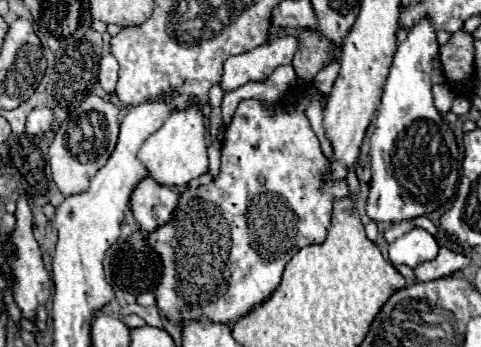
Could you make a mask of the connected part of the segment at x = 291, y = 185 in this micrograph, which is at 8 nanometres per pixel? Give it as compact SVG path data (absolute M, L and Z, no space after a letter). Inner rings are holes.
M243 100L239 104L231 124L225 130L225 138L223 138L223 146L221 146L221 172L219 172L219 176L207 186L185 190L179 198L173 220L167 222L165 226L157 228L157 232L147 236L147 244L163 260L163 278L161 278L161 284L157 286L157 290L155 290L155 296L157 296L159 310L169 318L169 322L175 322L175 326L177 326L177 320L181 320L181 316L213 316L213 320L221 320L223 324L231 324L271 296L271 292L279 286L283 268L293 258L293 254L299 252L303 246L321 244L325 240L327 230L329 230L329 222L331 222L333 200L337 196L349 194L345 180L341 180L341 184L321 184L321 168L325 168L325 156L321 152L321 146L319 146L315 132L311 130L307 116L303 112L281 112L281 110L269 112L267 106L259 100ZM259 176L263 176L265 182L259 182Z

